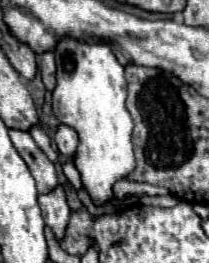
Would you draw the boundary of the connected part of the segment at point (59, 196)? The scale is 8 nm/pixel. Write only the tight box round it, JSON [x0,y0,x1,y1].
[38,185,70,239]

